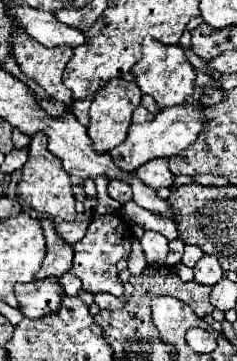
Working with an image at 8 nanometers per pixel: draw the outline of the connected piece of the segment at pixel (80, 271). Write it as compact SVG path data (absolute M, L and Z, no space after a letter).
M94 215L86 235L78 241L74 249L74 261L70 273L78 275L82 281L82 289L88 293L110 293L114 297L122 295L122 285L118 283L116 263L130 255L130 245L134 241L132 227L118 215Z

